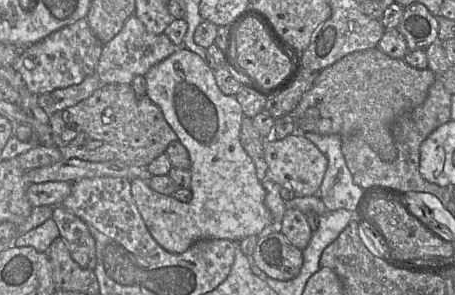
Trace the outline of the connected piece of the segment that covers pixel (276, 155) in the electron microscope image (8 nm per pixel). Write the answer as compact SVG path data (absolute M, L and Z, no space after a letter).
M301 132L283 139L265 140L264 157L268 165L266 178L284 188L292 188L297 196L317 195L328 167L327 157Z

